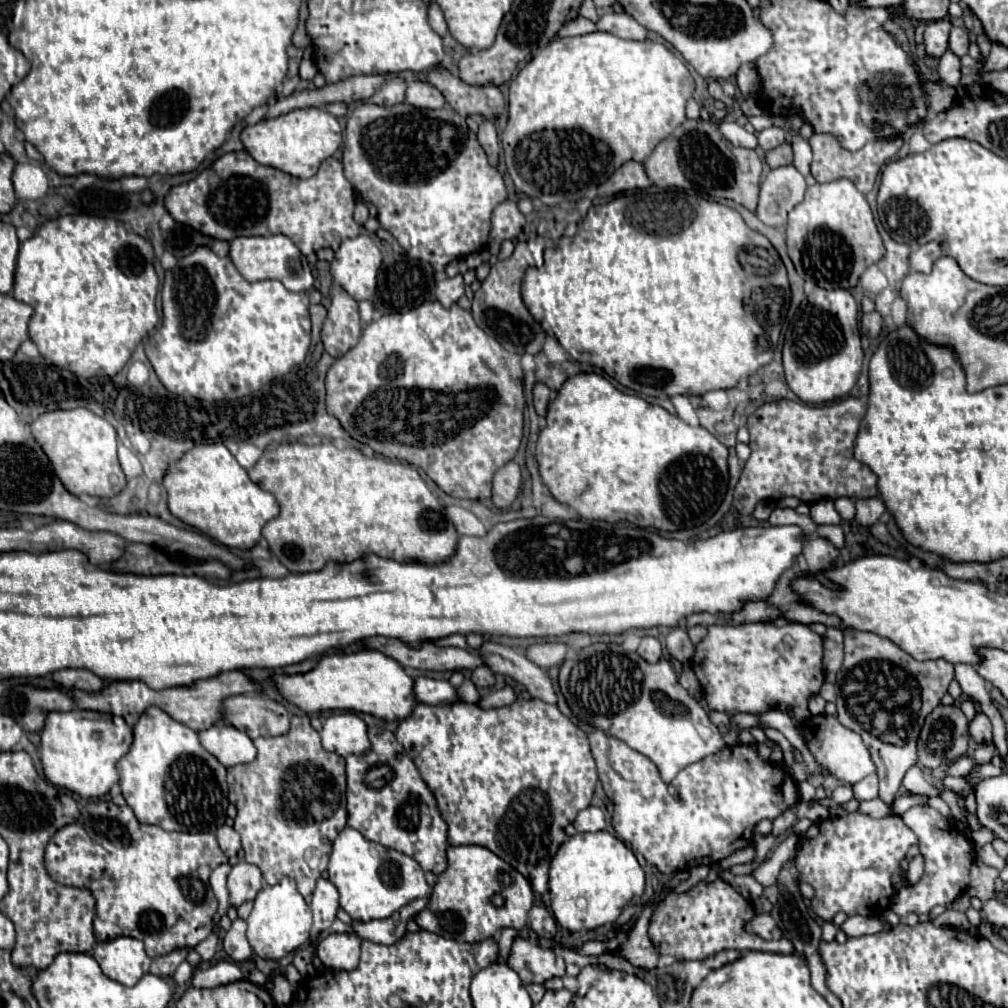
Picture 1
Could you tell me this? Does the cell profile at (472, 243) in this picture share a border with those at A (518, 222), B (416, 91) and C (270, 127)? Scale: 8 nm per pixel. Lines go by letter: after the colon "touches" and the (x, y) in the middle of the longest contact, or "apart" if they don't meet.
A: touches (490, 220)
B: touches (424, 108)
C: touches (343, 136)

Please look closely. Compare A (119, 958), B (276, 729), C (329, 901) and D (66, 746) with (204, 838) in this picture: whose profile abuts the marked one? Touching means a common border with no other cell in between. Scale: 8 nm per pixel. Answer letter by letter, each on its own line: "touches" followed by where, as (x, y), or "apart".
A: touches (132, 937)
B: apart
C: apart
D: touches (97, 798)

